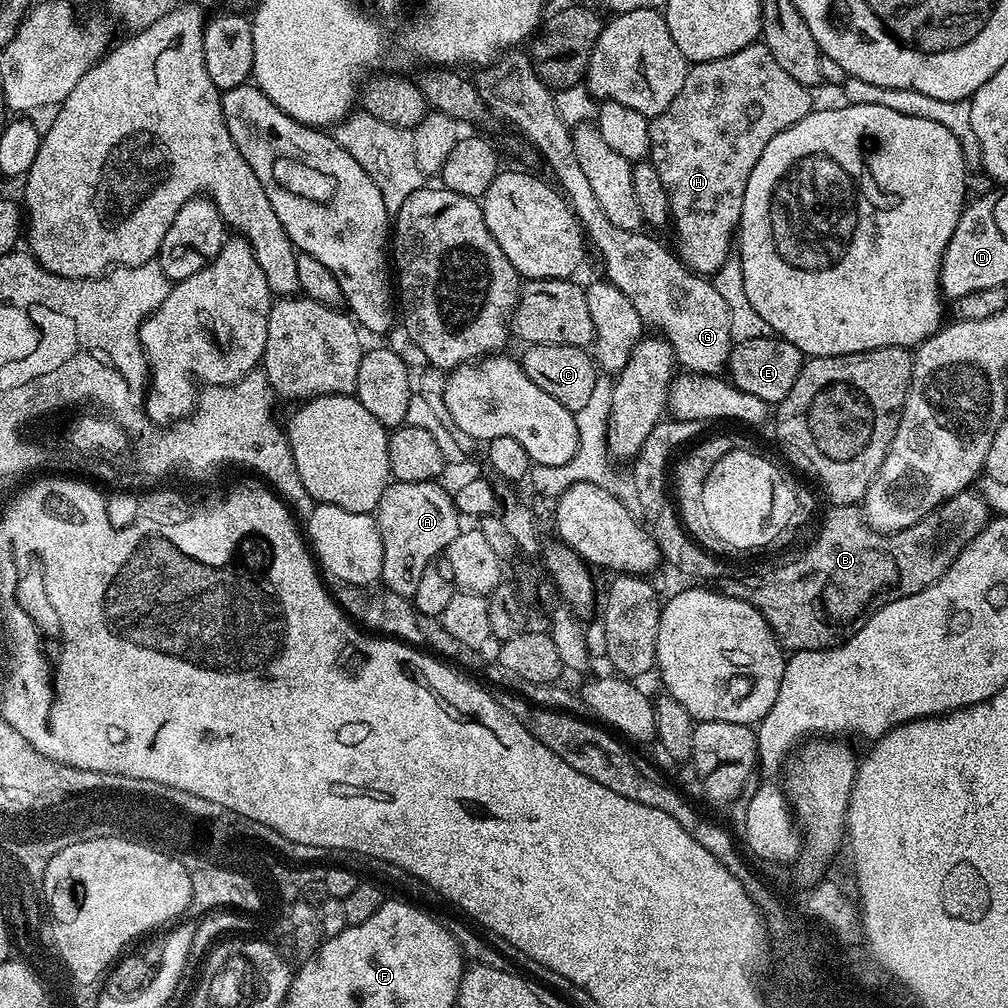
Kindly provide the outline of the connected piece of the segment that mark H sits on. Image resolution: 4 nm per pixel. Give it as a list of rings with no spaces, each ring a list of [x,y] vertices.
[[[757,42],[726,58],[692,64],[686,74],[686,82],[682,82],[682,90],[678,90],[678,98],[674,98],[662,114],[651,117],[650,159],[670,198],[670,228],[676,231],[676,240],[680,243],[678,255],[693,272],[714,274],[722,262],[728,260],[740,226],[750,170],[754,170],[758,158],[762,158],[762,150],[766,150],[766,142],[770,142],[774,134],[782,134],[782,130],[813,111],[814,103],[808,92],[811,92],[809,85],[790,78],[790,74],[778,66],[768,47]]]

